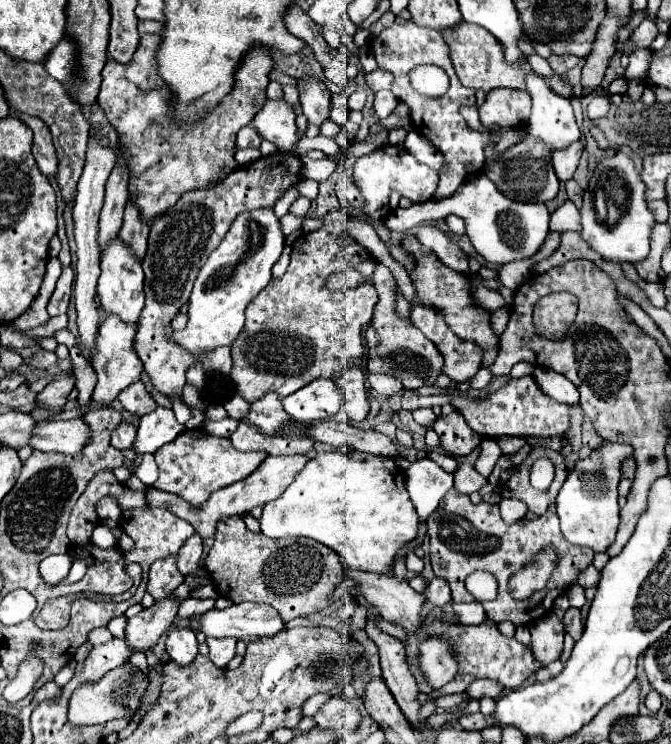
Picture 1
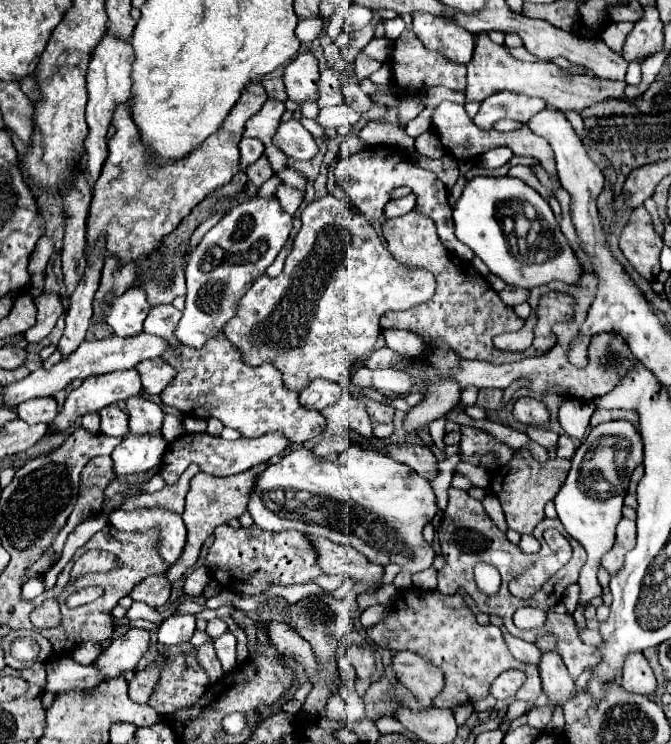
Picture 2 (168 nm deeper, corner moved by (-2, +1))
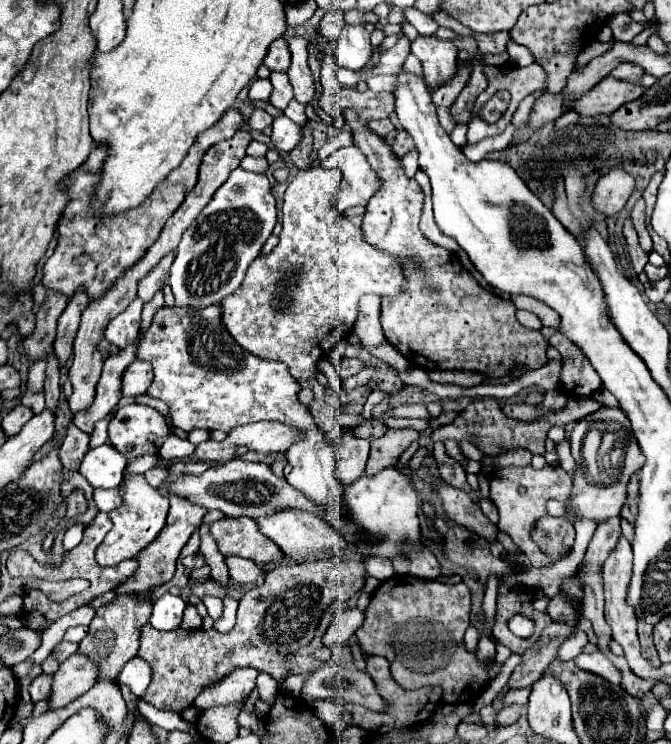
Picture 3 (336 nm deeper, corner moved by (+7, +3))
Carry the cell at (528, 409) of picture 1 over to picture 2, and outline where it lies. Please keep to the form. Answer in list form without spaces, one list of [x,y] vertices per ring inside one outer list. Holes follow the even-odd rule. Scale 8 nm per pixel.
[[[524,396],[514,404],[514,418],[528,426],[544,426],[548,420],[548,410],[540,400]]]

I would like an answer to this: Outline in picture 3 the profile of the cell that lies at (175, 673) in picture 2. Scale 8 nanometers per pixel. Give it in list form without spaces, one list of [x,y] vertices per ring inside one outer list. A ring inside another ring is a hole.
[[[331,556],[325,560],[279,566],[269,572],[263,586],[251,588],[243,594],[237,610],[237,626],[229,634],[221,634],[215,628],[201,628],[195,632],[177,628],[173,632],[159,632],[151,624],[145,624],[141,628],[139,658],[151,666],[153,680],[141,700],[153,704],[157,710],[183,712],[207,684],[221,680],[235,668],[253,666],[263,672],[263,666],[271,664],[269,658],[263,660],[263,652],[269,656],[269,652],[279,652],[277,646],[307,646],[315,636],[323,612],[333,600],[349,600],[363,588],[363,582],[363,560],[341,560],[339,556]],[[271,646],[275,646],[275,650]]]

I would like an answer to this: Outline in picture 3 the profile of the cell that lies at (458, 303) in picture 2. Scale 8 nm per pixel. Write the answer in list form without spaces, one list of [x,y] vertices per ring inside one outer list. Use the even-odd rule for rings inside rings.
[[[345,110],[345,122],[351,126],[355,146],[369,158],[373,170],[377,170],[383,180],[381,194],[369,200],[367,214],[363,216],[363,236],[371,246],[401,258],[401,262],[405,262],[405,276],[409,278],[409,290],[405,290],[405,294],[393,300],[387,298],[381,304],[385,338],[413,366],[427,370],[485,372],[497,368],[497,374],[505,376],[513,366],[523,366],[527,370],[543,366],[549,346],[545,336],[521,326],[511,300],[503,300],[481,288],[453,252],[433,246],[421,234],[419,218],[423,212],[423,194],[417,182],[405,178],[401,162],[395,160],[391,148],[359,120],[355,110]]]

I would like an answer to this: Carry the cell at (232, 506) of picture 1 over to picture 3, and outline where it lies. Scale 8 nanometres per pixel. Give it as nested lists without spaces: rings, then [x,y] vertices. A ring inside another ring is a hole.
[[[171,494],[169,500],[171,500],[171,508],[169,508],[167,524],[165,524],[165,530],[161,532],[161,538],[157,538],[157,542],[153,542],[151,548],[141,550],[137,574],[133,578],[129,578],[129,582],[119,586],[117,592],[145,592],[145,590],[161,586],[161,584],[165,584],[165,582],[169,582],[173,578],[177,558],[179,558],[183,546],[187,544],[187,540],[191,538],[191,534],[201,526],[203,516],[207,514],[207,508],[203,508],[203,506],[199,506],[199,504],[195,504],[195,502],[187,500],[187,498],[175,496],[175,494]]]

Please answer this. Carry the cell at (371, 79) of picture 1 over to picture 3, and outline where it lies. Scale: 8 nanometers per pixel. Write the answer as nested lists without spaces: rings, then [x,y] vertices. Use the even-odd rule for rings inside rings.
[[[345,26],[341,36],[337,38],[335,48],[335,60],[339,66],[343,66],[353,72],[359,72],[369,64],[373,56],[373,46],[369,42],[369,32],[365,26]]]

